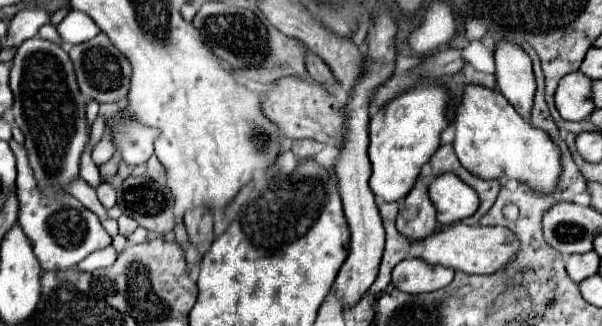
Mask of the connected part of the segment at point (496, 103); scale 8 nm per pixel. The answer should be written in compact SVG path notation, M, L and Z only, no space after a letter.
M466 86L462 104L456 110L454 150L460 164L480 180L518 180L536 194L554 194L562 174L560 150L550 136L524 120L510 102L494 90Z

